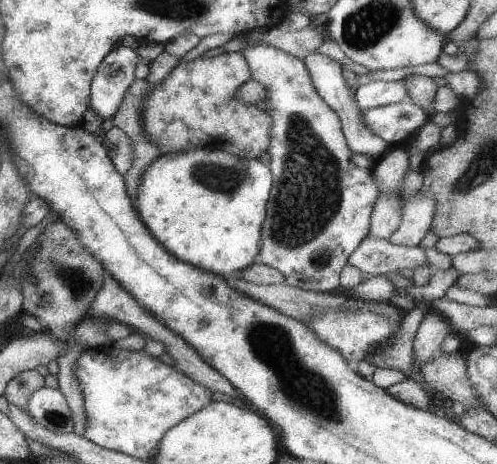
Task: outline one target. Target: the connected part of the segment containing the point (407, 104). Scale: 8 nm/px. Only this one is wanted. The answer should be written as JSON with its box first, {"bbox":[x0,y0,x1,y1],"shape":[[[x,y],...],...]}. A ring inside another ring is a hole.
{"bbox":[363,100,430,146],"shape":[[[406,100],[383,107],[363,109],[363,123],[375,135],[395,146],[409,139],[430,116],[418,105]]]}

